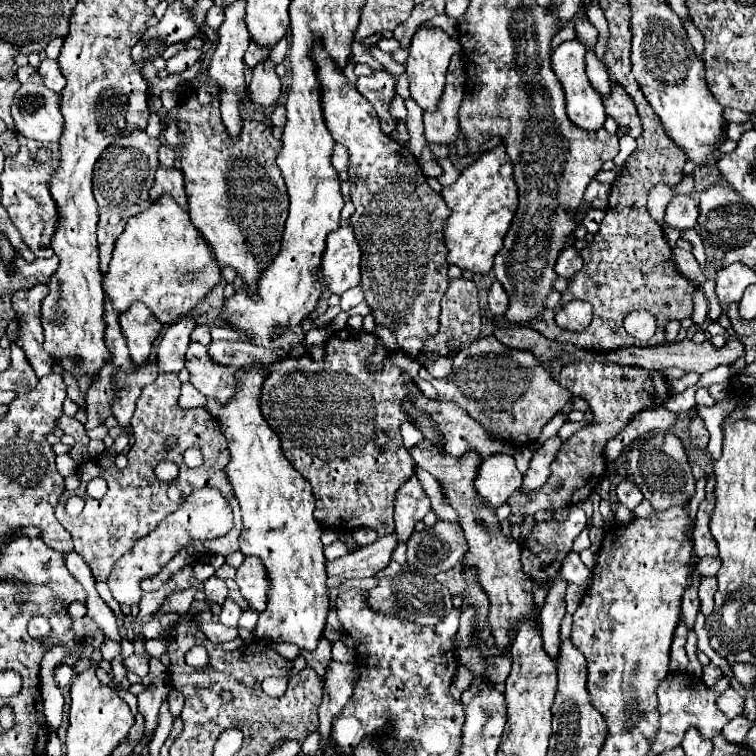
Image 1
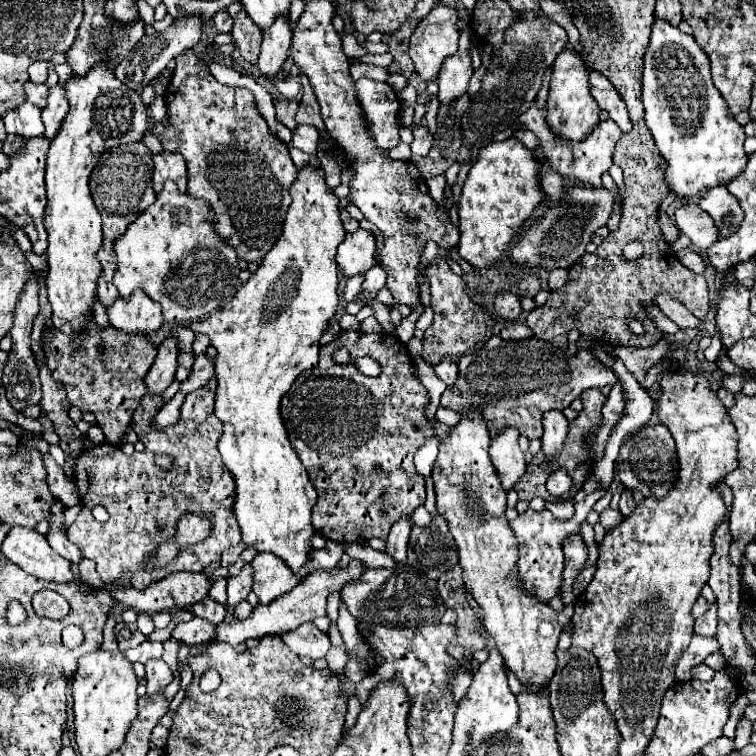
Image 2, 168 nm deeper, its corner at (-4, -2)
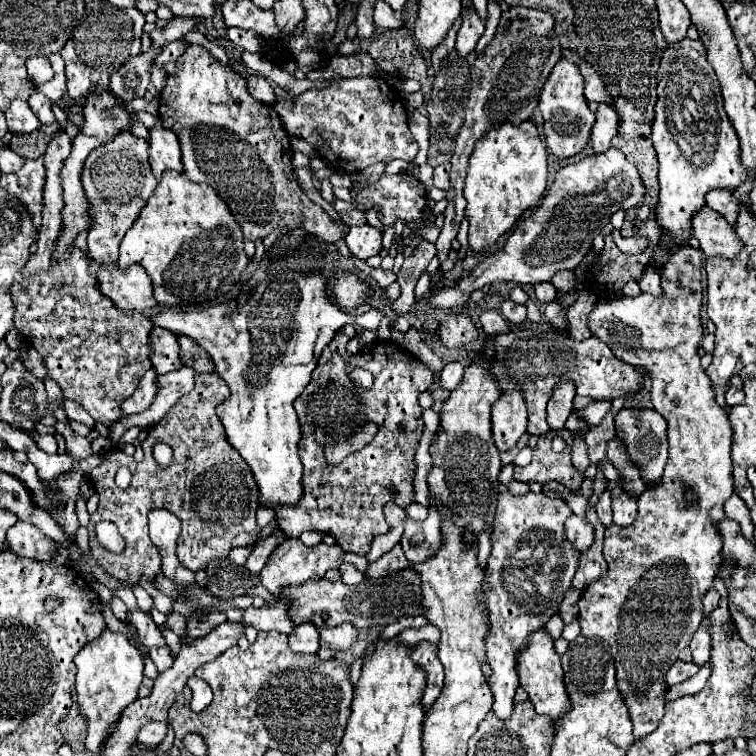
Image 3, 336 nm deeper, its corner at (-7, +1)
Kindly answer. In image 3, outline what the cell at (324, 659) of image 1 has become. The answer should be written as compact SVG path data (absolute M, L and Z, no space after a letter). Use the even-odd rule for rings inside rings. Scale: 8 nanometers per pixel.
M303 622L289 636L289 646L293 652L315 654L319 650L319 628L313 622Z

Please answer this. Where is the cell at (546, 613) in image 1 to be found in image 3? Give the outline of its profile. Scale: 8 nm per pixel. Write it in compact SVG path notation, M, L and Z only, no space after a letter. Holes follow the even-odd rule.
M571 516L565 522L565 540L573 546L575 552L583 552L593 544L593 524L585 518Z

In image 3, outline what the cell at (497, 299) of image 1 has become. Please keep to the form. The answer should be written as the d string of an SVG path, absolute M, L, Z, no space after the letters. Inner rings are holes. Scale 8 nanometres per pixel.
M507 298L507 300L501 304L501 314L503 314L503 318L509 320L511 324L521 324L521 322L525 322L525 318L527 318L525 306L513 302L511 298Z

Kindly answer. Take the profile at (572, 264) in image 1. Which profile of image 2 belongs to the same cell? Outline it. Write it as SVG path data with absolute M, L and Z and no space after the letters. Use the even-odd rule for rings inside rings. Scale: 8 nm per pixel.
M552 269L548 273L548 289L550 291L558 291L566 283L566 277L568 277L568 271L564 271L564 269Z

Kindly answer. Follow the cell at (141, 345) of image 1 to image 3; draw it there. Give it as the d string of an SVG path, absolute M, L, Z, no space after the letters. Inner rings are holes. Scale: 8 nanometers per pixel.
M131 266L127 272L121 270L99 270L99 290L115 302L123 312L151 314L157 310L157 300L153 296L151 280L141 266Z

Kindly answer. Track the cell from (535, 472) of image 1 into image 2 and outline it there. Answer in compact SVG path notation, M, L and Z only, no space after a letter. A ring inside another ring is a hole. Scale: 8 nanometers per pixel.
M552 409L544 413L542 425L544 425L542 449L546 455L556 455L564 447L564 439L568 433L568 419L564 417L562 411Z

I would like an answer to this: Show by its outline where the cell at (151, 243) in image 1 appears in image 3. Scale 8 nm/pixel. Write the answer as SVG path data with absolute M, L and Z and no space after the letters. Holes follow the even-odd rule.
M167 170L159 180L155 192L147 200L147 206L141 210L137 222L127 230L119 246L119 270L129 266L141 266L155 290L155 298L161 308L169 310L205 310L217 302L229 300L231 290L237 286L243 268L247 266L247 256L243 252L243 234L239 224L227 210L227 204L217 196L215 190L203 184L193 184L185 174L175 174Z

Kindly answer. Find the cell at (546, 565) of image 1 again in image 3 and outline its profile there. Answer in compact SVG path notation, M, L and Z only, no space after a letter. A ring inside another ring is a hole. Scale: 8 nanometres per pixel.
M509 492L499 494L495 526L491 532L493 550L483 582L483 606L487 606L489 612L485 646L487 662L493 672L487 678L487 684L493 692L493 712L499 720L507 720L513 714L513 696L519 686L515 654L525 646L531 630L545 626L545 622L559 610L579 566L579 554L573 554L571 546L563 542L563 524L571 514L573 512L565 500L543 492L529 492L525 496L513 496Z

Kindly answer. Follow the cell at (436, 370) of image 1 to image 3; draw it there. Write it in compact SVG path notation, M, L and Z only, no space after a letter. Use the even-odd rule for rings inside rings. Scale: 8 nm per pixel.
M447 362L441 372L441 378L439 378L441 388L455 390L459 386L459 382L463 380L463 372L465 372L465 368L461 362Z

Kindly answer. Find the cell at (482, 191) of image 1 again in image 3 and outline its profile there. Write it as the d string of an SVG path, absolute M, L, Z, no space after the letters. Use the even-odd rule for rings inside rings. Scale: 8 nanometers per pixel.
M525 120L519 126L503 124L499 130L483 136L469 162L465 178L465 216L469 220L469 246L475 254L483 254L493 246L499 236L509 232L517 218L531 206L535 206L547 188L547 152L539 140L539 132L533 120Z

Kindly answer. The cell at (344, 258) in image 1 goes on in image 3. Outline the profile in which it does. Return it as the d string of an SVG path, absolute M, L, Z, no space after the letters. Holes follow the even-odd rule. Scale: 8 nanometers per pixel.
M371 224L351 226L345 240L349 252L359 260L367 260L381 252L381 232Z

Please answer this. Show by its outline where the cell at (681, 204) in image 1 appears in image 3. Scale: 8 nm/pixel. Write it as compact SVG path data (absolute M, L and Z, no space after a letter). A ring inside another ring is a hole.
M707 206L693 214L691 232L699 240L701 250L707 258L711 256L735 258L735 254L739 254L739 250L743 248L743 242L739 242L735 228L719 212Z

